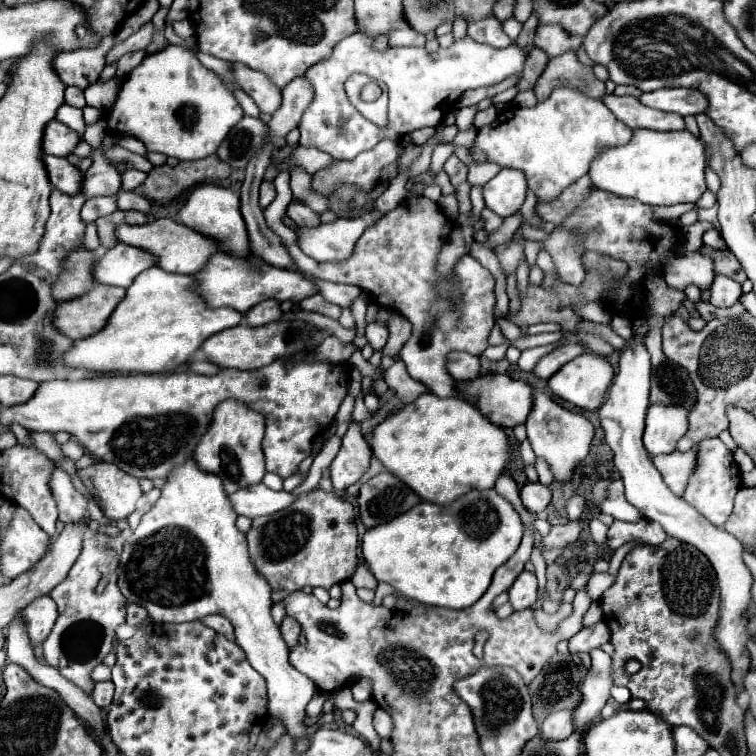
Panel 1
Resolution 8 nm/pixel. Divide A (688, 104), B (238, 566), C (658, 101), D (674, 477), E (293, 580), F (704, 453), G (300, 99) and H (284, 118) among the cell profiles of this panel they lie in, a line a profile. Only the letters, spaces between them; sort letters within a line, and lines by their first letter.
A C
B
D
E
F
G H

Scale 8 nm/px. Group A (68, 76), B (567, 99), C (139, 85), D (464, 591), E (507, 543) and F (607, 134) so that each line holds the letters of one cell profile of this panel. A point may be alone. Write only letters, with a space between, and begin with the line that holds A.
A
B F
C
D E

